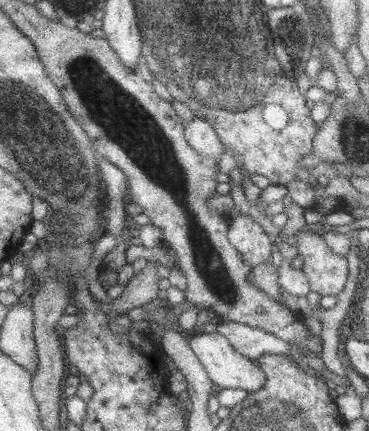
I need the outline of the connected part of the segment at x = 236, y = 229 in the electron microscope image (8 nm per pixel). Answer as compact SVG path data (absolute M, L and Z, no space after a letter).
M238 214L235 219L230 223L230 229L228 229L228 242L234 247L234 250L238 252L242 262L250 265L250 268L257 270L260 264L271 260L271 243L268 240L267 235L262 228L255 223L249 216Z

